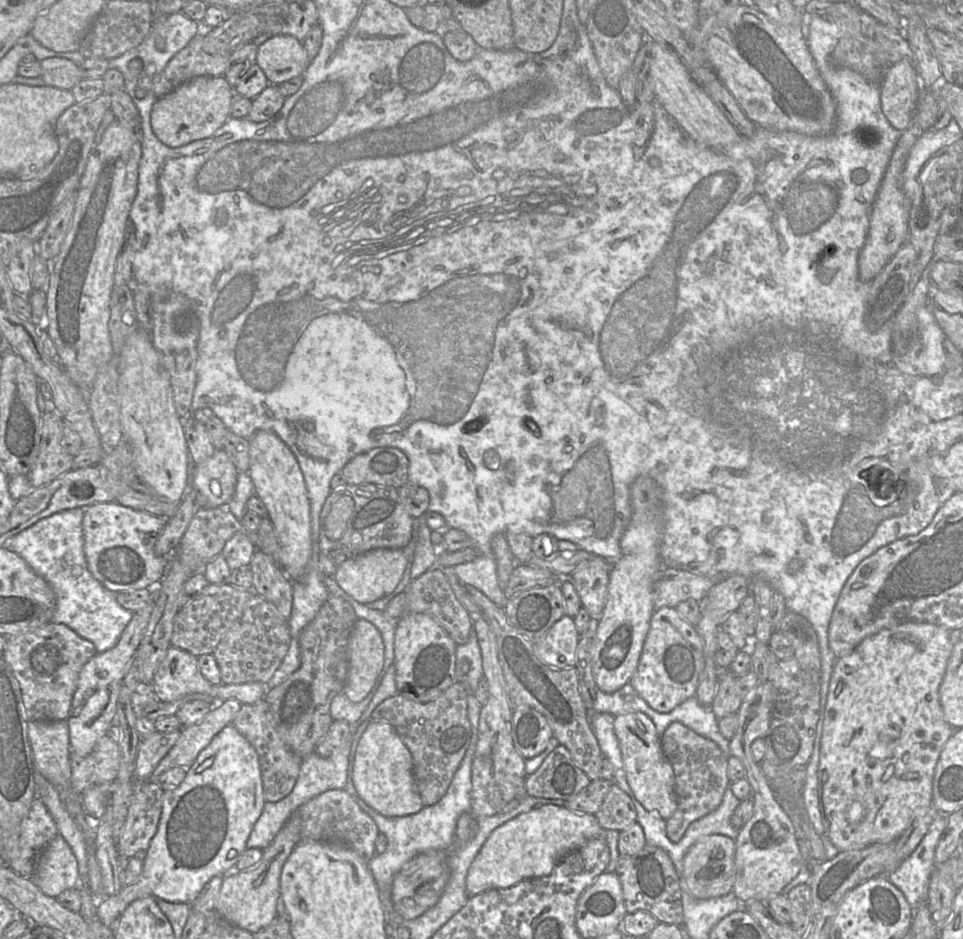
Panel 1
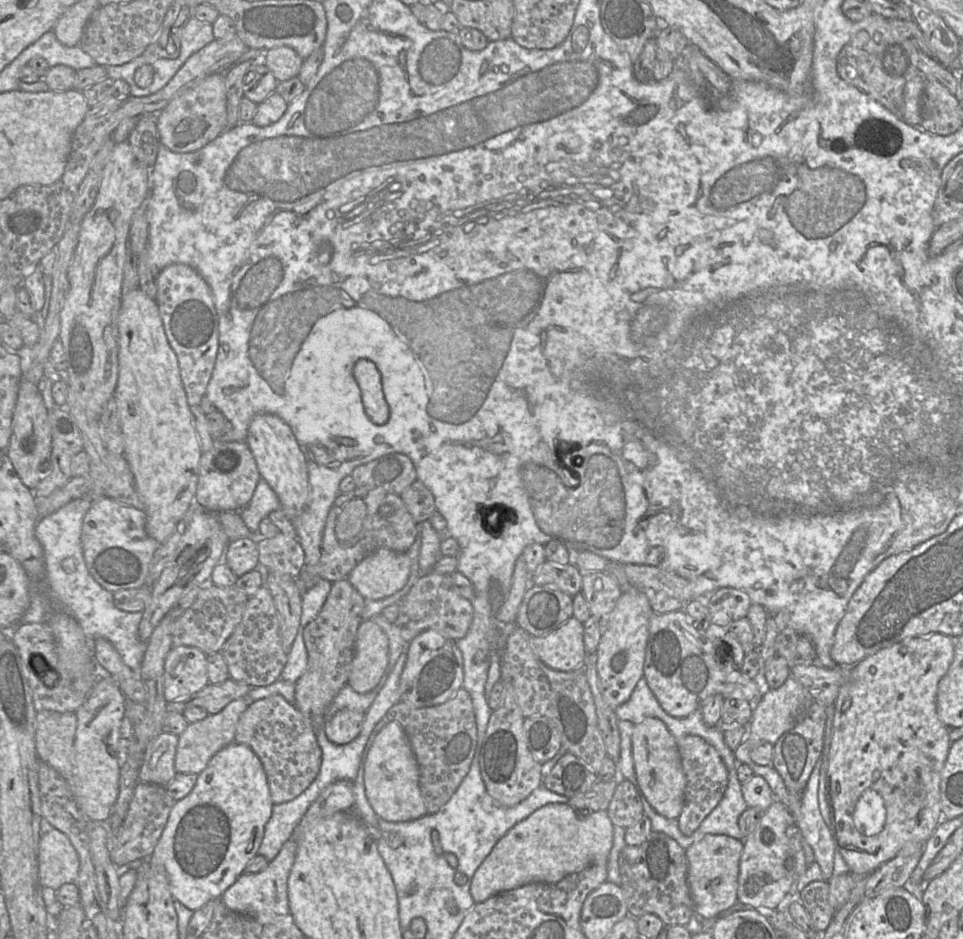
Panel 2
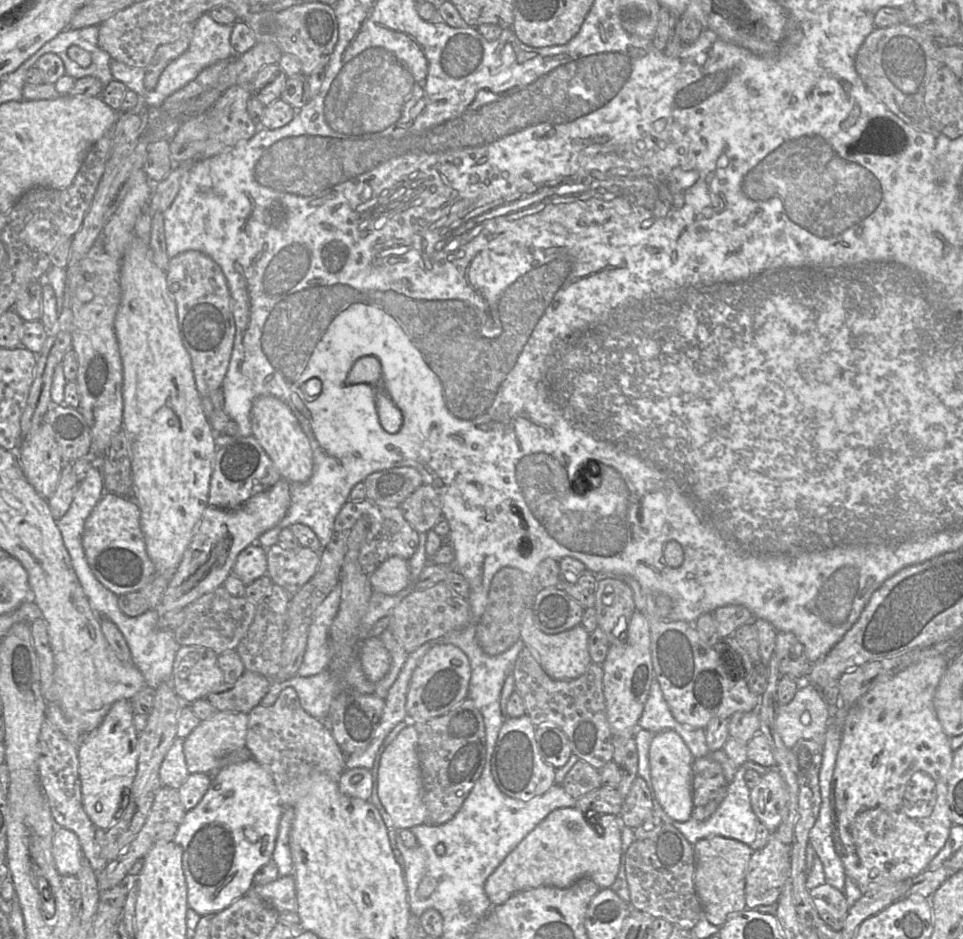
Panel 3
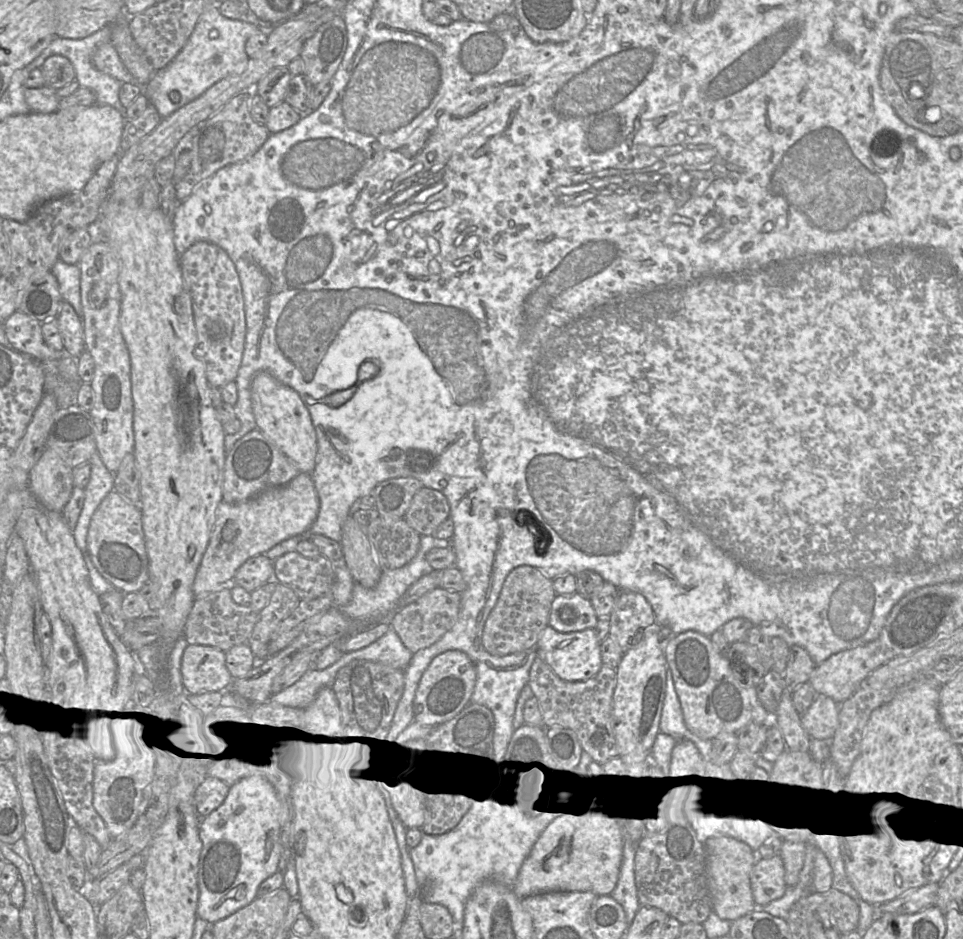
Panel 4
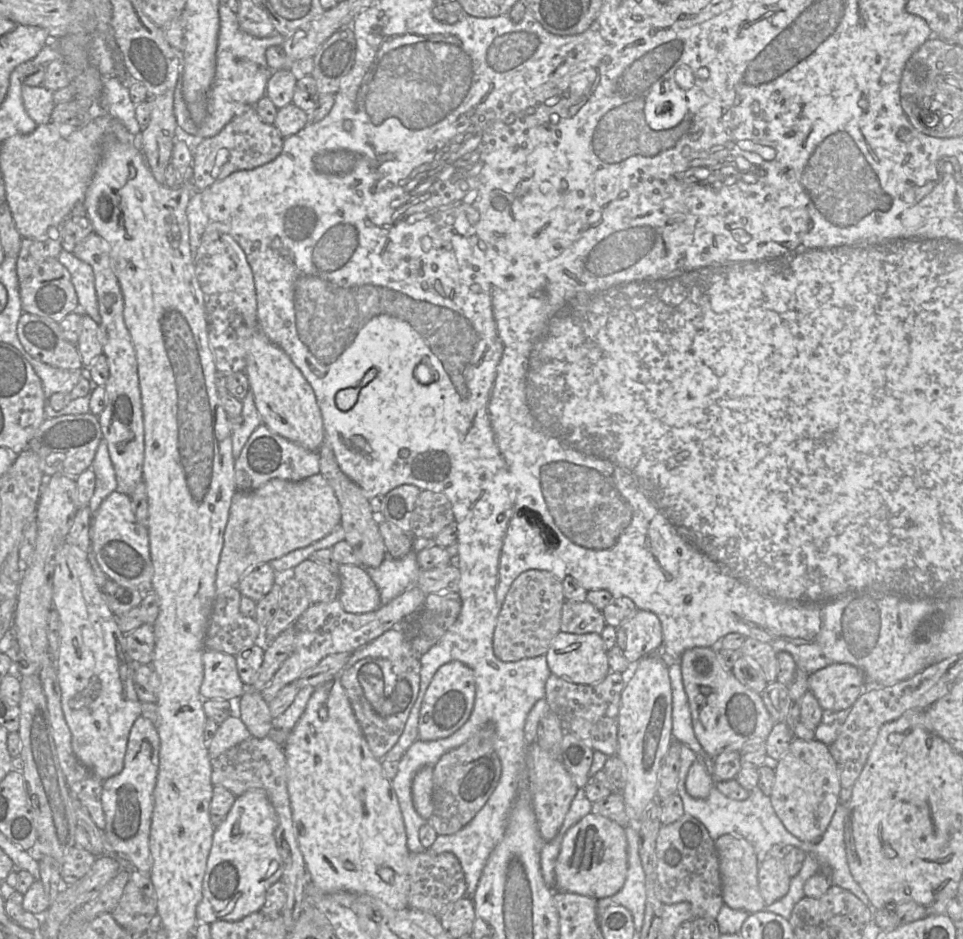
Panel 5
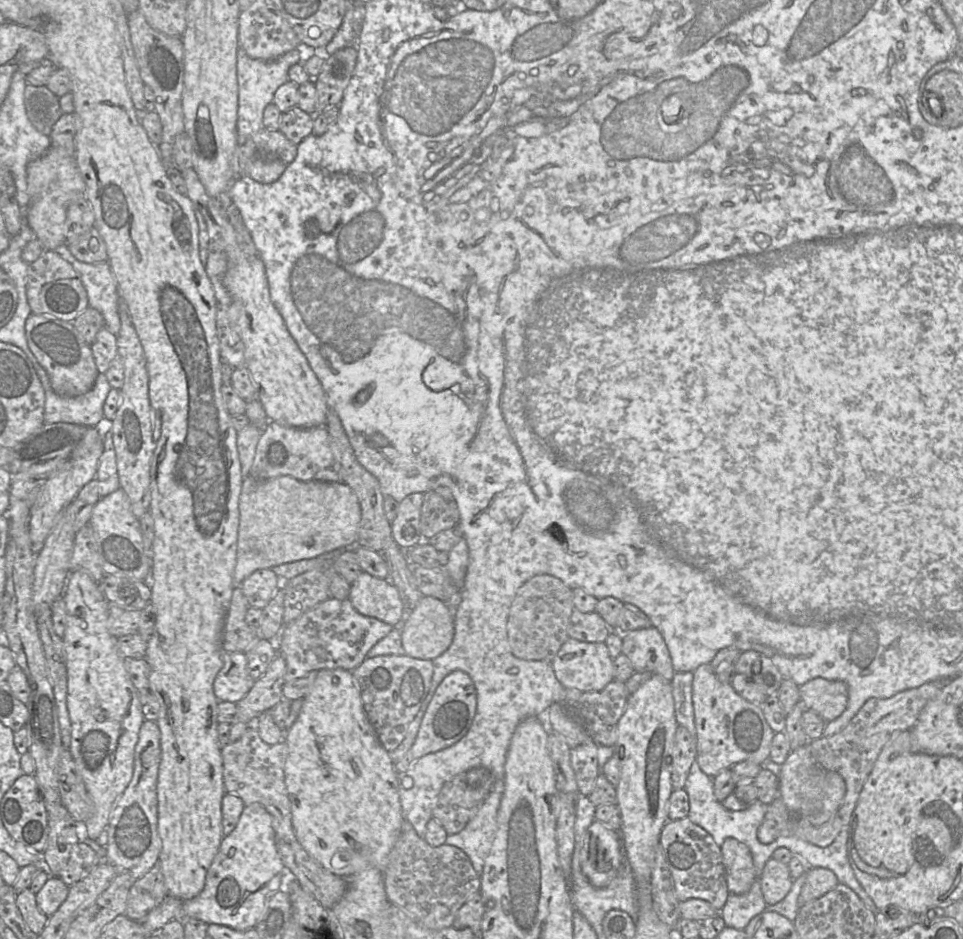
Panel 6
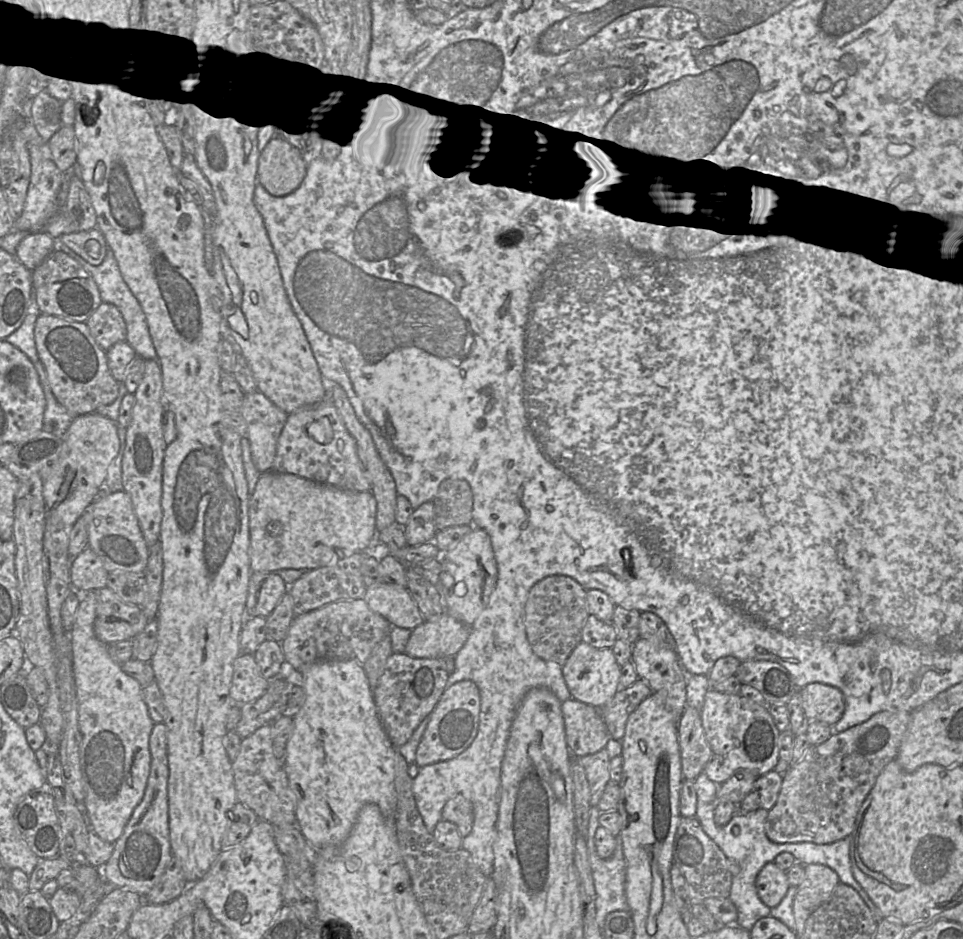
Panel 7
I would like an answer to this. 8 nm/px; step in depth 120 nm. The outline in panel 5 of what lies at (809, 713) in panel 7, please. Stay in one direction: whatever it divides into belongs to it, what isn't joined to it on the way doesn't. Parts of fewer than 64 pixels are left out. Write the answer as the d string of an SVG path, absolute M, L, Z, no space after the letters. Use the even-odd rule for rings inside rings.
M834 663L808 676L808 690L825 711L849 710L865 690L863 672L847 663Z

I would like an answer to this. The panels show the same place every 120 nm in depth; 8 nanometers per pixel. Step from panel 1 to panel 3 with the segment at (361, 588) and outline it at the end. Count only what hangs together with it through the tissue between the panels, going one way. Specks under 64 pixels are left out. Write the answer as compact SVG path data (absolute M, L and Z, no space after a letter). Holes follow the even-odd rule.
M392 556L383 561L370 575L374 592L395 595L410 585L408 560Z

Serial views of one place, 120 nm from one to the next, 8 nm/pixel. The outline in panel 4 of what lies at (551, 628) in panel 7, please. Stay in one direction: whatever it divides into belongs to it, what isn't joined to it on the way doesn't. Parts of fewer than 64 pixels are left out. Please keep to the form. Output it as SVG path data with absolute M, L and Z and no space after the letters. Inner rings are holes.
M522 565L511 570L485 622L481 638L484 649L493 656L535 649L541 632L548 626L551 604L556 595L552 580L537 568Z

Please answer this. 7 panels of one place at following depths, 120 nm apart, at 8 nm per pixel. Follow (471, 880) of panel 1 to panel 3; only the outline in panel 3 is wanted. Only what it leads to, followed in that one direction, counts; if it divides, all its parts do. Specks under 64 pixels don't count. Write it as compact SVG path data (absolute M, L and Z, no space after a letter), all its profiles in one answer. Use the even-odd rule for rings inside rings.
M575 807L559 808L542 820L487 878L484 890L493 906L505 903L512 895L538 887L568 888L582 878L589 878L601 889L615 882L622 858L622 823L611 814L587 815Z

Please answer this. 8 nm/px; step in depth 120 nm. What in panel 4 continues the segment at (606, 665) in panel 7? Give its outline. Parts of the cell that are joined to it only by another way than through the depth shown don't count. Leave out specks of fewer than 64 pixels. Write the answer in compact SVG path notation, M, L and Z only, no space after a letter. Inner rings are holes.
M547 626L540 634L535 647L537 656L543 660L561 680L586 681L594 677L602 667L600 642L594 629L561 633Z

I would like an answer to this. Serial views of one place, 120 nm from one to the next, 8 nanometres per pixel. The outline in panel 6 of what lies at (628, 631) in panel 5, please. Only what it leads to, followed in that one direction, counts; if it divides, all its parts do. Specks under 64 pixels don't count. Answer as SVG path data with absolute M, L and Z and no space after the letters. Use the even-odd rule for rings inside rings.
M654 626L623 633L622 653L637 673L656 674L669 682L675 674L665 640Z

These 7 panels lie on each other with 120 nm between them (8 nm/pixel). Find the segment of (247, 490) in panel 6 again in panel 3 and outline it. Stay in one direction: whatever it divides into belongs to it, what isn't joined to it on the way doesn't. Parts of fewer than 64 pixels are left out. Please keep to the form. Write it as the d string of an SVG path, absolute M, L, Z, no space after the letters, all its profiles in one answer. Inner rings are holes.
M280 480L237 508L220 509L208 506L203 511L191 542L155 609L159 616L175 609L188 607L204 594L222 587L227 577L232 574L239 553L255 544L264 532L276 527L284 518L289 505L290 483Z

